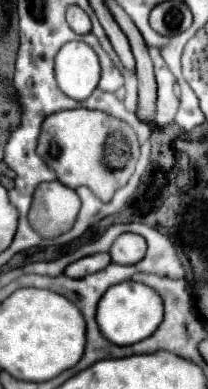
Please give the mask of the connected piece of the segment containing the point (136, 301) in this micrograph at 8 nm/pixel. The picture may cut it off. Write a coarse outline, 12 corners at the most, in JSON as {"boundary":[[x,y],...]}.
{"boundary":[[111,286],[97,324],[109,342],[129,346],[163,322],[151,286]]}

